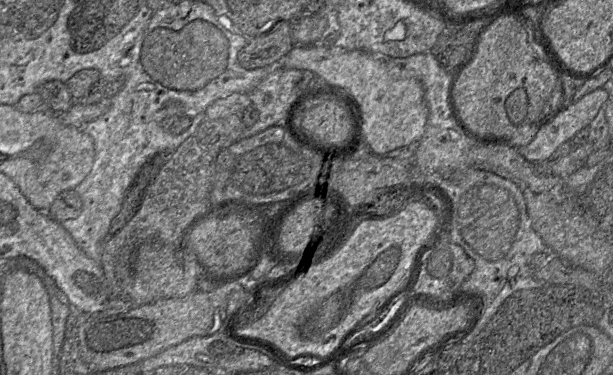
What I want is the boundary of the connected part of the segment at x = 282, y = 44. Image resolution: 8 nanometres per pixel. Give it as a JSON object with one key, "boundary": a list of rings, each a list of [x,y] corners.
{"boundary":[[[278,22],[269,31],[250,37],[238,53],[238,62],[247,70],[275,65],[294,47],[289,22]]]}

